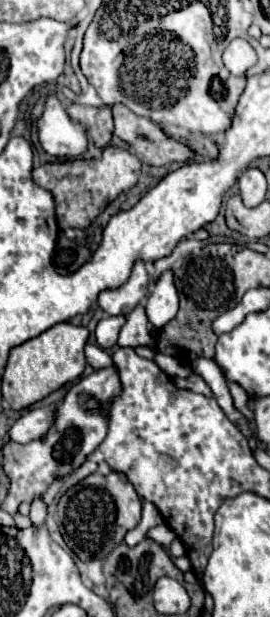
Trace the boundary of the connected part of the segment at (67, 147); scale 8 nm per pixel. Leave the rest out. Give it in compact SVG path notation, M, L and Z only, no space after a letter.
M55 95L45 101L45 111L37 121L37 137L43 151L55 159L83 155L89 147L87 129L65 113Z

